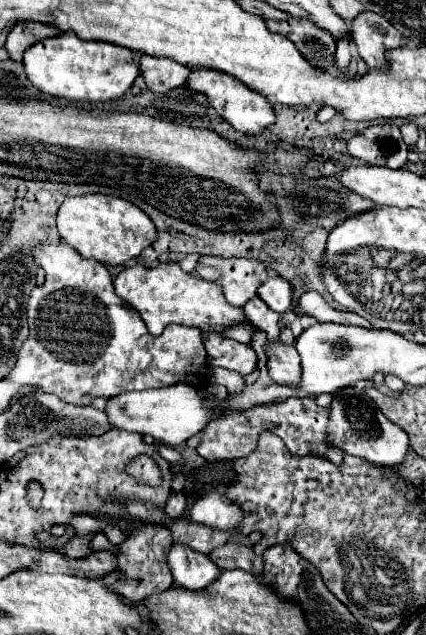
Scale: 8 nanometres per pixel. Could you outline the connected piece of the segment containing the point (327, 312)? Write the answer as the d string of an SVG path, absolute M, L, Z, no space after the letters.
M315 291L303 293L303 295L299 297L297 305L295 305L295 311L297 311L301 317L309 317L309 319L319 321L319 323L331 321L331 323L347 323L347 325L365 325L365 327L371 327L371 325L367 323L367 319L363 319L361 315L333 309L333 307L331 307L319 293L315 293Z

